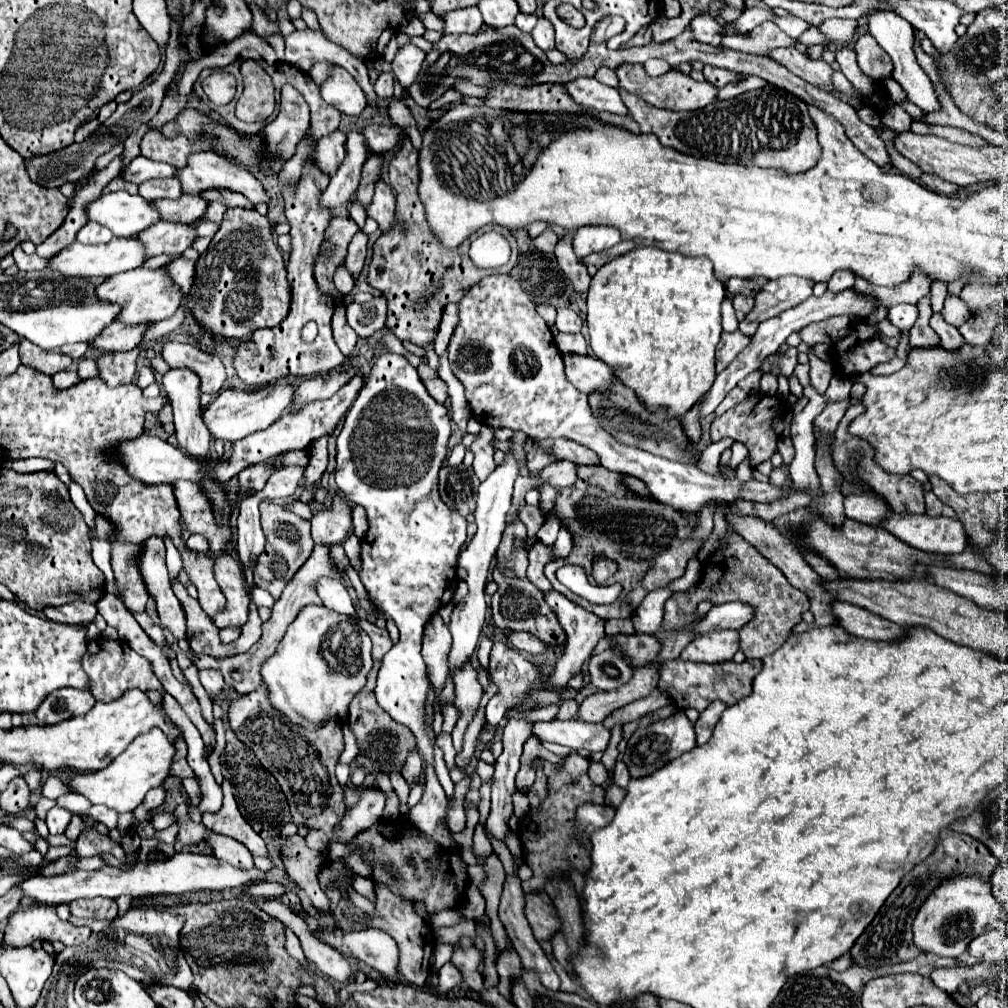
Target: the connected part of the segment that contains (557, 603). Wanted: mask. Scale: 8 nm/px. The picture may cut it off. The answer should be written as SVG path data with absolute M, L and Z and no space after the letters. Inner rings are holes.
M551 590L551 592L545 592L545 602L557 612L559 616L559 622L563 626L563 630L567 632L567 644L565 644L565 650L563 654L557 658L557 664L555 664L555 670L551 674L545 676L545 682L543 682L543 688L545 690L563 690L569 682L571 676L579 674L581 672L581 666L583 662L591 656L591 650L595 648L595 644L605 636L605 622L601 622L601 618L597 618L595 614L587 612L587 610L581 610L581 606L573 604L571 600L563 598L563 594L559 594L557 590Z

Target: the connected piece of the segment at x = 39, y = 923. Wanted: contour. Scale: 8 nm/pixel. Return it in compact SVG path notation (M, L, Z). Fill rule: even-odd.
M29 906L9 916L3 942L5 946L29 946L35 940L61 940L65 946L79 946L89 938L87 926L73 926L57 918L55 906Z

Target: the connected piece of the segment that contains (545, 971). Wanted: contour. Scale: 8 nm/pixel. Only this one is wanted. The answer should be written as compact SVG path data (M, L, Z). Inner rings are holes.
M511 874L511 876L505 876L505 884L503 884L503 894L501 894L501 902L499 902L499 920L503 922L505 930L507 930L507 936L509 940L513 942L513 948L517 950L519 958L521 958L521 966L525 972L535 972L541 980L541 984L549 990L559 990L559 976L555 974L551 962L547 960L545 952L541 950L541 946L537 944L533 932L529 930L527 926L527 920L523 916L523 890L521 890L521 880L517 878L517 874Z

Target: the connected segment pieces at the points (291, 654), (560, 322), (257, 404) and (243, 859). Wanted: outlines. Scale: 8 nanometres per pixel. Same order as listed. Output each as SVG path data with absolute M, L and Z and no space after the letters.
M305 606L287 628L287 634L281 640L275 656L271 656L263 664L261 676L265 688L269 690L269 700L273 708L283 712L293 724L305 726L307 730L317 730L329 718L343 718L347 714L349 702L365 686L365 678L371 666L371 640L361 630L361 626L357 626L355 616L337 614L325 606Z
M557 308L557 320L555 320L555 328L559 332L581 332L583 320L579 318L577 312L573 312L571 308Z
M275 382L275 384L269 384L259 390L229 388L229 390L223 390L221 394L217 394L217 398L203 410L203 420L213 438L221 438L225 442L235 442L235 440L245 438L247 434L269 428L283 412L289 410L295 390L297 388L287 382Z
M209 832L209 836L205 840L213 846L217 858L227 860L229 864L233 864L237 868L251 868L253 866L253 856L241 842L229 838L229 836L213 834L213 832Z

